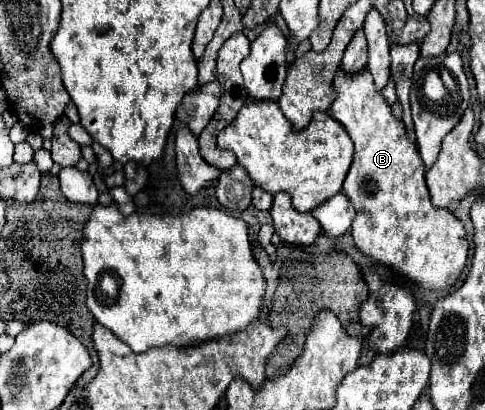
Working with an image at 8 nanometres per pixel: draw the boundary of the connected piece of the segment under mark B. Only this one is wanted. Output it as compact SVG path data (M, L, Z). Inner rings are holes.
M367 70L355 76L339 72L333 80L333 88L337 92L337 98L331 104L329 114L337 122L341 122L341 126L347 130L349 138L355 144L355 158L343 182L343 192L357 212L351 228L355 246L375 264L383 264L397 270L401 276L409 278L423 290L441 290L453 286L461 276L469 254L465 228L463 222L455 218L449 210L433 208L425 184L425 168L421 164L415 144L407 140L405 124L391 114L391 106L383 100L381 92L375 90L373 78Z

